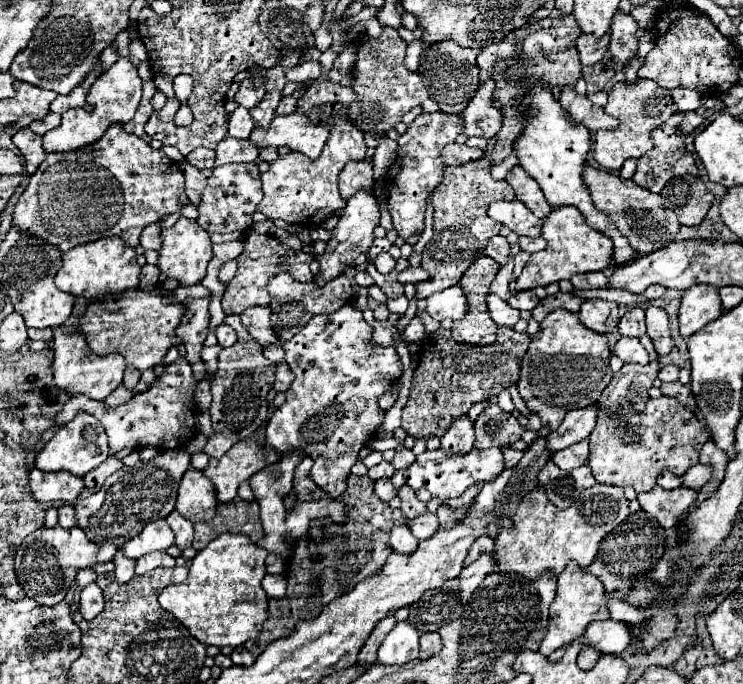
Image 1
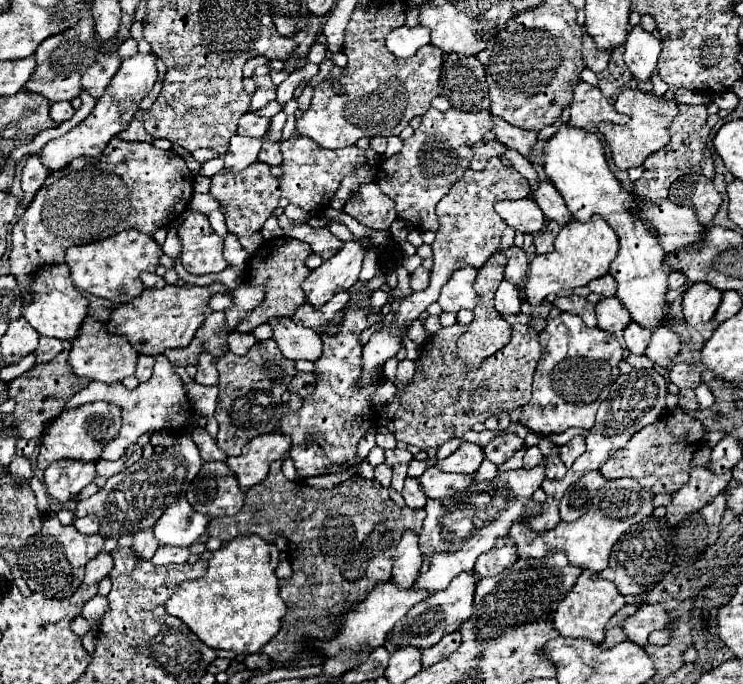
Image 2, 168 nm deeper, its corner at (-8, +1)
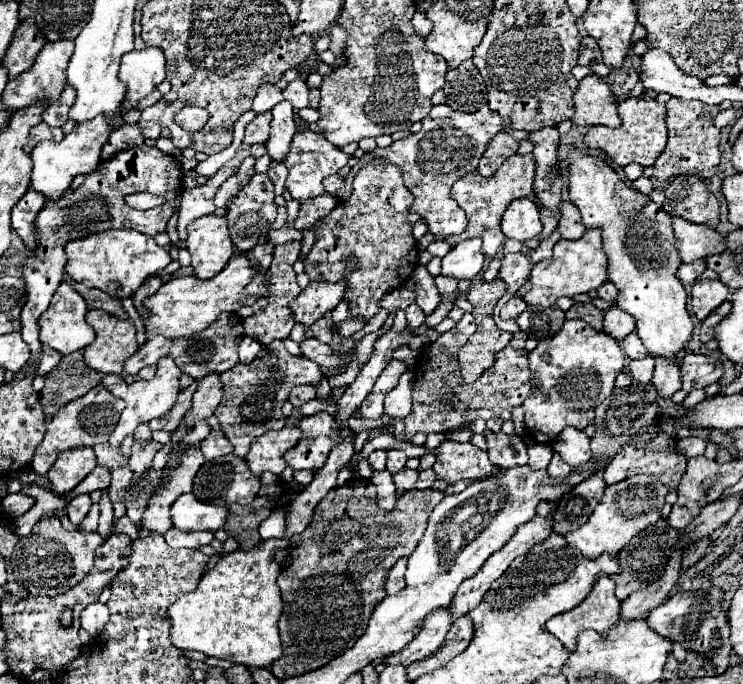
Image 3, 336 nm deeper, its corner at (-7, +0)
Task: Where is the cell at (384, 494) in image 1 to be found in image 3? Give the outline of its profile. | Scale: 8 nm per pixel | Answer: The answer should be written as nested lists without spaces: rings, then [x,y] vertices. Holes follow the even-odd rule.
[[[391,449],[389,455],[387,455],[387,471],[393,473],[393,475],[399,473],[399,471],[403,471],[405,469],[405,461],[407,461],[407,455],[403,451]]]

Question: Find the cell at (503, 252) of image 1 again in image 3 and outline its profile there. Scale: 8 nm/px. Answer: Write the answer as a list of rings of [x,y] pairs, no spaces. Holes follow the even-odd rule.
[[[527,279],[527,281],[525,281],[525,285],[523,285],[523,287],[521,287],[521,289],[519,289],[511,299],[509,299],[509,303],[501,309],[501,317],[503,317],[503,319],[519,317],[519,315],[527,309],[527,303],[523,301],[523,295],[525,295],[529,289],[531,289],[531,281]]]

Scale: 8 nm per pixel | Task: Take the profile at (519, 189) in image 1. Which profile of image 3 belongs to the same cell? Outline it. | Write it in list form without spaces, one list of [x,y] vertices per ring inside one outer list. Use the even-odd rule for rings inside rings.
[[[561,201],[559,205],[559,233],[563,239],[579,239],[585,233],[585,225],[581,223],[579,209],[569,201]]]

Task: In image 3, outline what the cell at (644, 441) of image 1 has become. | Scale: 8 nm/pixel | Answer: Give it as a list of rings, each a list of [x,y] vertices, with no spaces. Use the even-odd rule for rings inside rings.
[[[661,431],[657,437],[653,437],[651,441],[647,441],[643,447],[623,447],[615,457],[613,461],[603,469],[603,479],[607,485],[611,483],[617,483],[617,481],[623,481],[627,477],[633,477],[637,473],[647,473],[647,475],[653,475],[657,477],[669,491],[675,491],[683,473],[685,473],[685,465],[687,465],[687,457],[683,457],[679,451],[677,451],[677,439],[671,437],[669,433]]]

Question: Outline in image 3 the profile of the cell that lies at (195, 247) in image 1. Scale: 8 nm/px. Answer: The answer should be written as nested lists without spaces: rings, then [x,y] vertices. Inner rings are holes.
[[[203,215],[187,225],[187,249],[193,257],[193,275],[199,279],[215,277],[231,259],[233,243],[225,217]]]

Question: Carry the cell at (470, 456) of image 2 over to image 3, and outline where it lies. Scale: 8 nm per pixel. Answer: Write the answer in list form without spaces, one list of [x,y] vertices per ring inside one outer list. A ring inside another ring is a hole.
[[[447,439],[435,449],[435,457],[437,461],[433,471],[447,483],[455,483],[459,479],[477,481],[499,473],[499,469],[493,469],[487,453],[471,443],[457,443]]]

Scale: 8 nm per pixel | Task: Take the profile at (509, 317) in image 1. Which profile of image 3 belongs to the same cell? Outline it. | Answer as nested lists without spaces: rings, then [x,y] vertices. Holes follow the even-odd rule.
[[[509,253],[503,257],[503,265],[499,277],[507,283],[507,293],[515,293],[523,281],[529,277],[533,263],[525,253]]]

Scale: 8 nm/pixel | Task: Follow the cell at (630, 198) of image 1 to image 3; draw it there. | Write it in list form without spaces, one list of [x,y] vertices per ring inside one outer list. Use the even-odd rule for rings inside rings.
[[[669,213],[675,229],[677,239],[677,251],[681,255],[683,263],[693,263],[697,259],[721,253],[725,249],[723,235],[707,225],[697,225],[691,221],[685,221],[683,217],[677,217],[675,213]]]

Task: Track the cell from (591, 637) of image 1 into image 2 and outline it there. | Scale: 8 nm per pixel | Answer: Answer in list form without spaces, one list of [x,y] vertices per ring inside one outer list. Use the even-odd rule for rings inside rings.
[[[642,606],[632,618],[626,618],[624,630],[628,634],[628,640],[634,640],[636,644],[646,644],[650,632],[672,628],[674,616],[666,612],[662,606]]]

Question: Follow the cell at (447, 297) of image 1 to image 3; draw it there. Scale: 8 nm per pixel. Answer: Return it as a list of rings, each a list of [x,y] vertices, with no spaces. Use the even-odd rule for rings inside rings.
[[[467,239],[455,245],[441,259],[441,277],[453,277],[457,281],[473,279],[481,273],[485,255],[481,253],[481,239]]]

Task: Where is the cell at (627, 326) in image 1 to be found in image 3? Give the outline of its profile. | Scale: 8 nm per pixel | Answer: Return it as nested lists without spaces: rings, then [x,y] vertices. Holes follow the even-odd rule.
[[[635,331],[629,333],[629,335],[621,341],[621,347],[625,349],[625,353],[627,353],[631,359],[643,359],[643,357],[647,355],[645,345],[641,343],[641,339],[639,339],[639,335],[637,335]]]

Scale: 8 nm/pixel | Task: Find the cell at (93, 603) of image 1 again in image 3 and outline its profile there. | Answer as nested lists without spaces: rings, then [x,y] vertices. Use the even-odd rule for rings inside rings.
[[[91,603],[89,607],[85,607],[81,611],[81,627],[91,637],[97,637],[97,633],[101,633],[101,629],[105,629],[107,621],[109,621],[109,609],[103,603]]]

